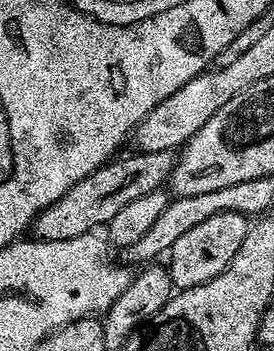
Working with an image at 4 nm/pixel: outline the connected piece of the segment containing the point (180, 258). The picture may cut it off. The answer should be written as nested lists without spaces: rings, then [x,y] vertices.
[[[219,212],[203,220],[201,224],[195,224],[191,232],[183,232],[183,236],[175,240],[167,255],[167,269],[174,287],[186,290],[219,276],[219,272],[223,272],[231,264],[235,252],[239,252],[239,244],[243,244],[243,236],[247,236],[250,225],[250,219],[246,215]]]

